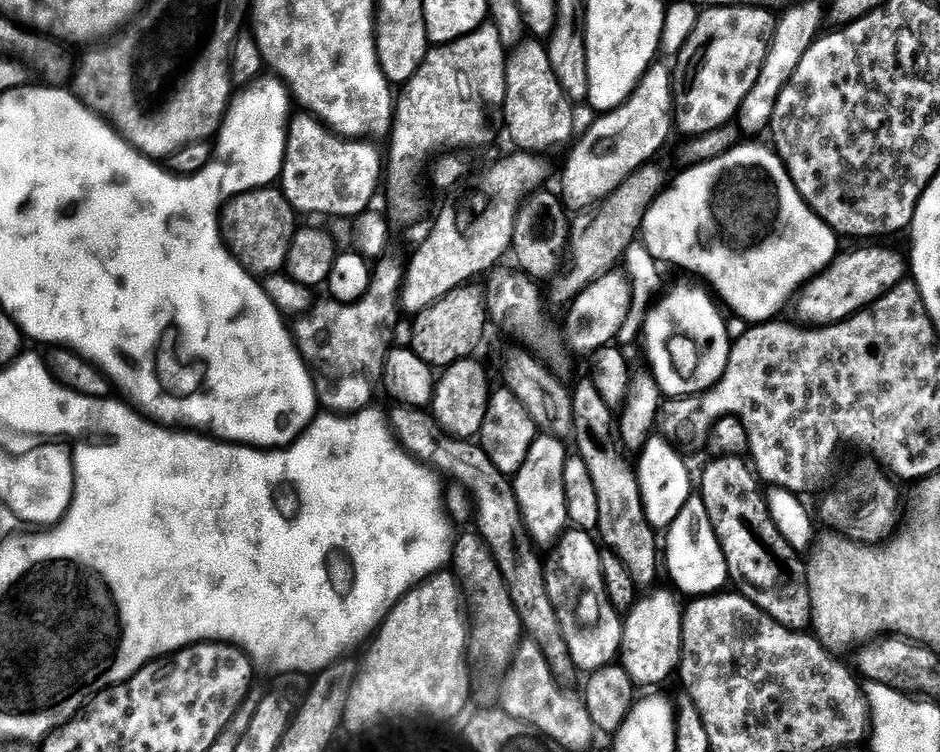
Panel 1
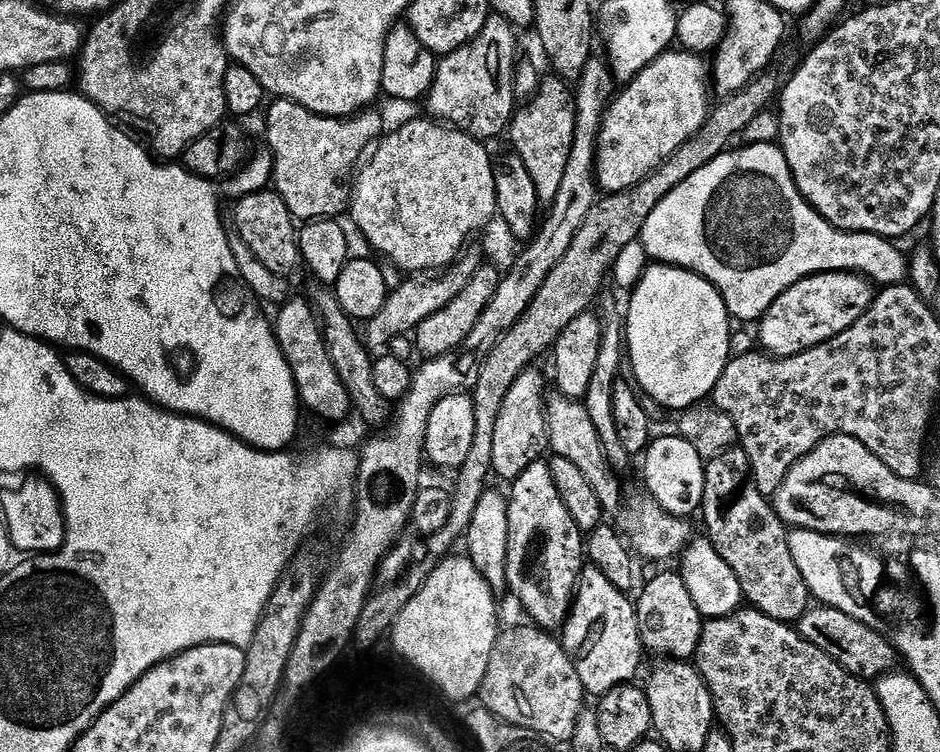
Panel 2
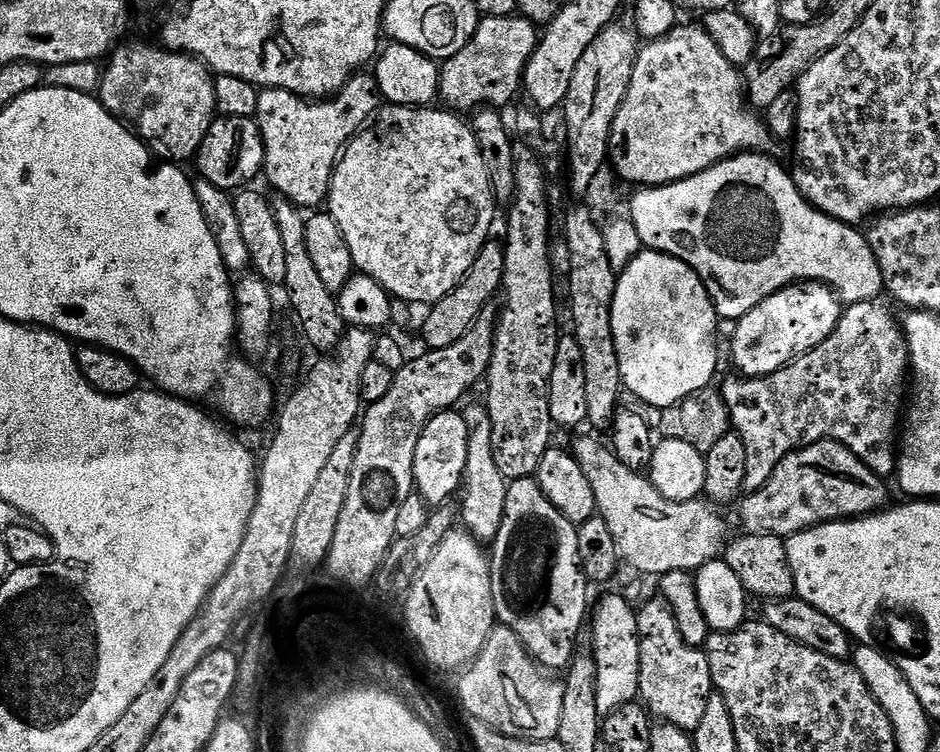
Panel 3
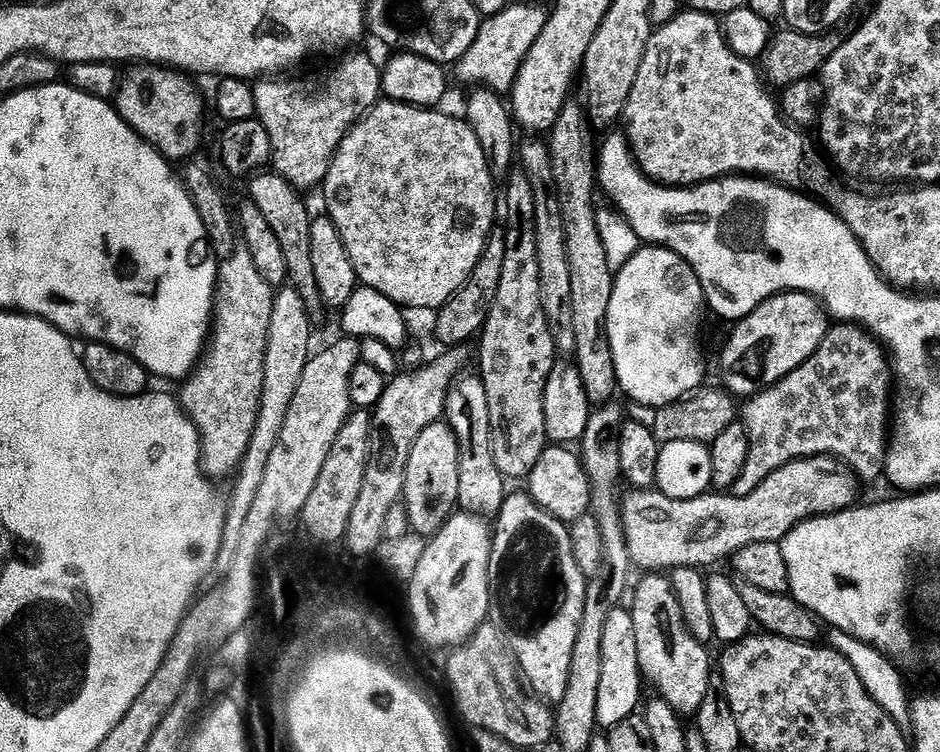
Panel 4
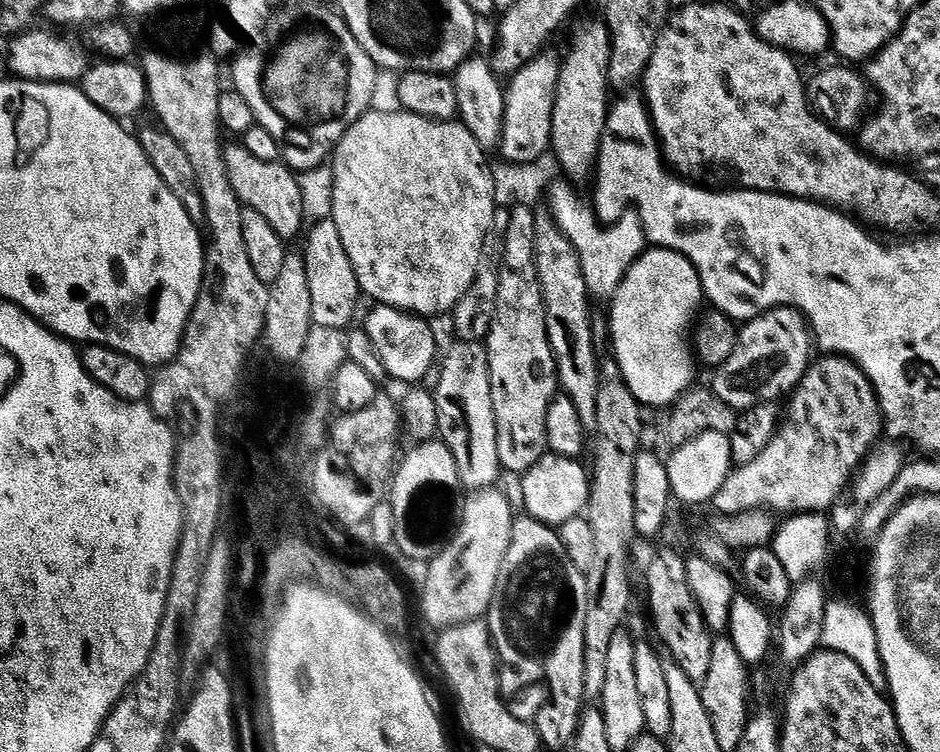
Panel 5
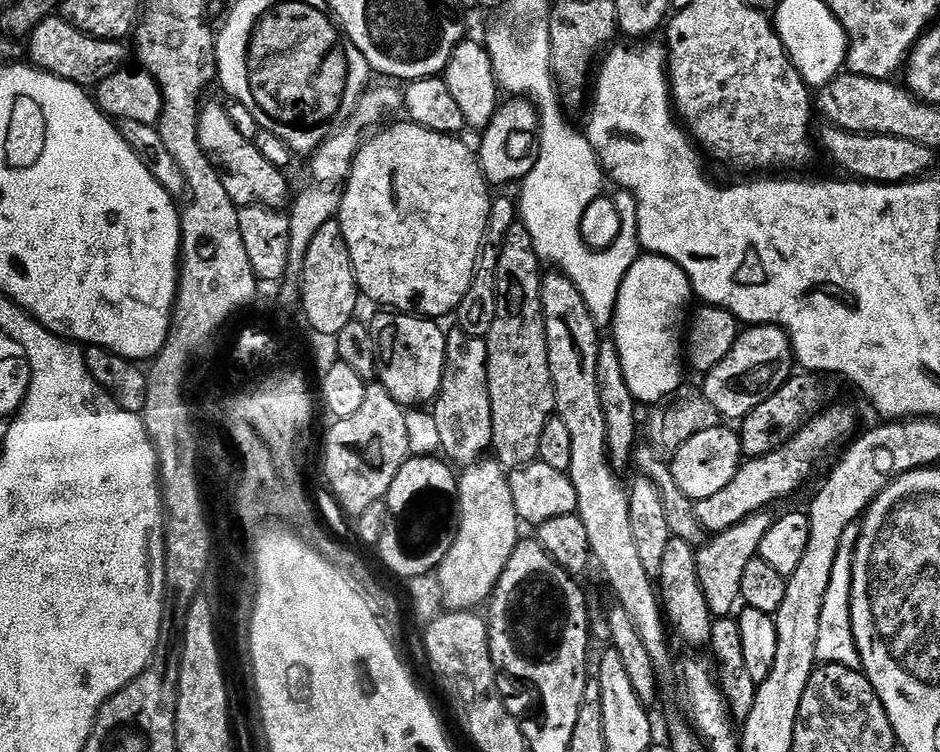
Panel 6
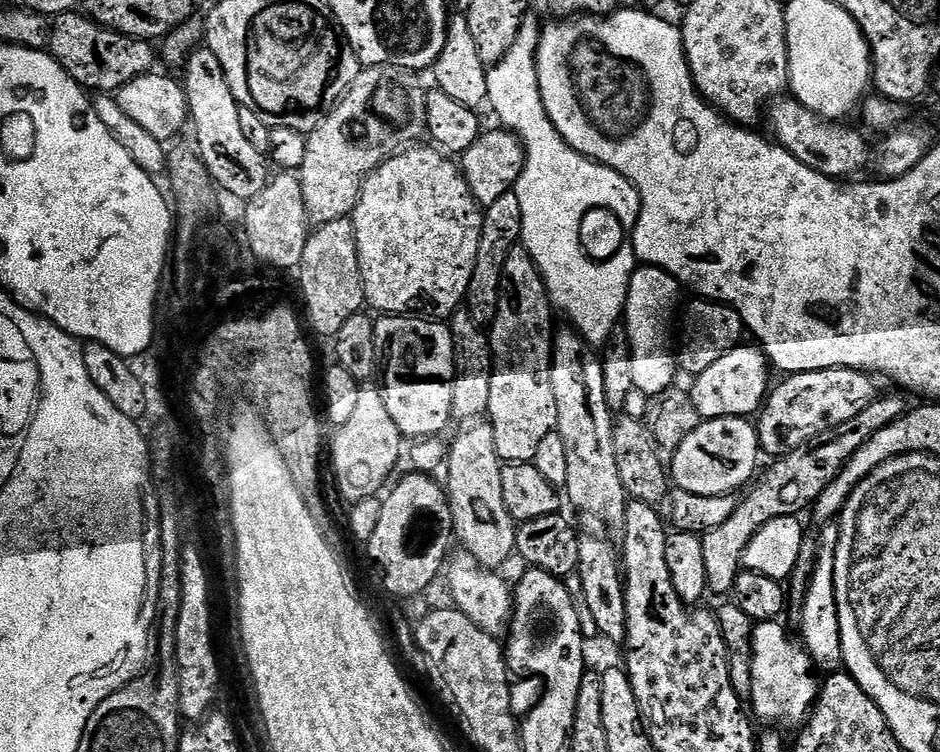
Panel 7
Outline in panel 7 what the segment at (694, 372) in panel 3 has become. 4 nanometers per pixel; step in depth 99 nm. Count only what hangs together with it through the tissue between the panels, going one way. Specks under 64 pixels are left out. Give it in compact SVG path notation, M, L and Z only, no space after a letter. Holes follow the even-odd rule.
M640 266L632 273L622 320L628 330L634 358L634 389L641 396L655 398L677 383L677 357L673 349L668 349L668 331L680 304L680 292L679 282L661 268Z

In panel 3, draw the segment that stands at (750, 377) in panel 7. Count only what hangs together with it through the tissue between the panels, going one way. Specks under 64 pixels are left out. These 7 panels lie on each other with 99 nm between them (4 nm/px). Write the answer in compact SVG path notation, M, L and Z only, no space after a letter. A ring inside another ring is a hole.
M793 282L781 292L775 292L770 298L766 298L754 310L750 310L735 325L736 337L732 340L732 360L736 363L735 371L747 378L750 376L769 376L778 370L782 370L786 364L791 364L799 356L806 355L814 350L838 326L842 315L842 301L833 289L827 284L819 282Z

